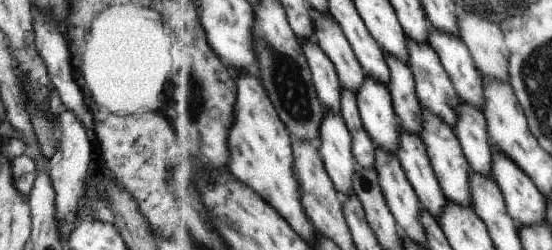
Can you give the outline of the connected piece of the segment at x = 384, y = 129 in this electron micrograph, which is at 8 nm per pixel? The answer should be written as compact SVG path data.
M366 76L363 85L357 92L357 101L364 126L374 139L376 148L382 147L384 150L397 154L402 124L397 116L397 110L390 89L382 81Z

